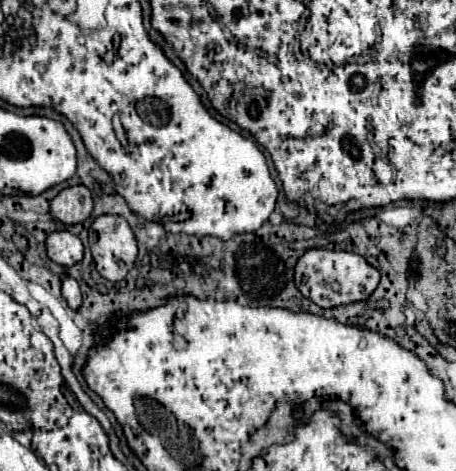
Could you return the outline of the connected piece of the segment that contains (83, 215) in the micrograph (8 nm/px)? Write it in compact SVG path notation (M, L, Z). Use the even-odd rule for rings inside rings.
M83 185L63 189L53 201L49 215L55 221L61 221L63 225L75 225L85 221L93 211L93 199L91 191Z

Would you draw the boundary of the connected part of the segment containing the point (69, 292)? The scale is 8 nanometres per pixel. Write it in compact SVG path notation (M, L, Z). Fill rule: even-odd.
M69 275L63 279L63 297L67 299L67 303L69 303L69 307L73 311L77 311L81 307L81 291L79 291L79 285Z

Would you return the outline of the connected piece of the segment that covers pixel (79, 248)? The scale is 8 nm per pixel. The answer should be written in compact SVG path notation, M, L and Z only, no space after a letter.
M55 231L47 237L47 255L63 267L71 267L83 259L83 243L69 231Z

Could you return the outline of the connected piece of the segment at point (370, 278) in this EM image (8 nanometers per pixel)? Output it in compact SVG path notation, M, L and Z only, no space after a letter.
M309 249L295 265L295 285L303 293L303 297L311 299L315 305L323 309L349 305L357 301L365 301L379 283L379 271L371 267L361 255L347 251L325 251L325 249Z

